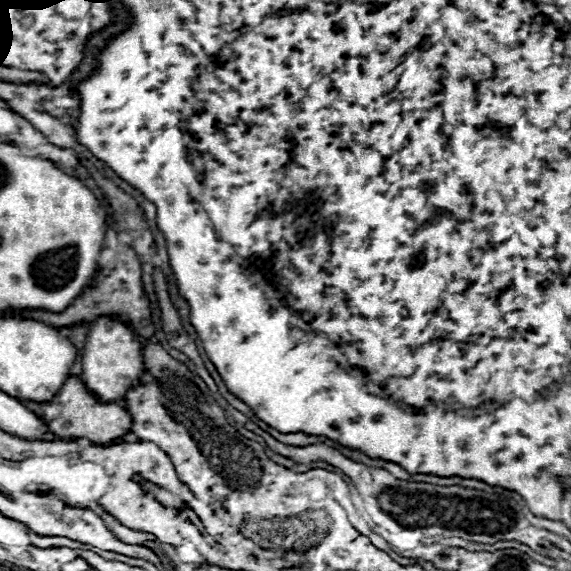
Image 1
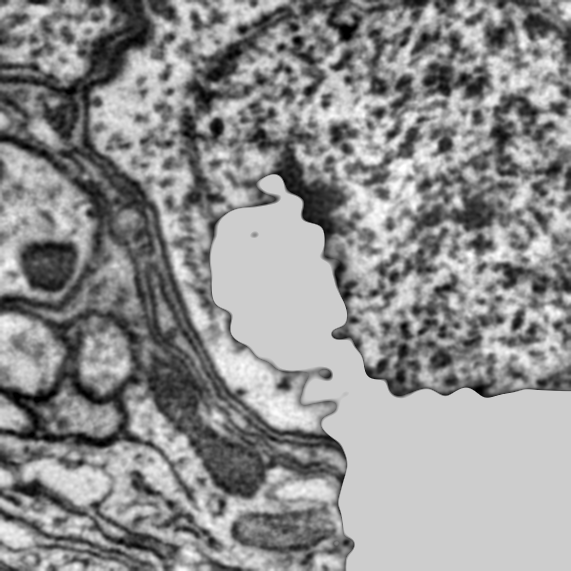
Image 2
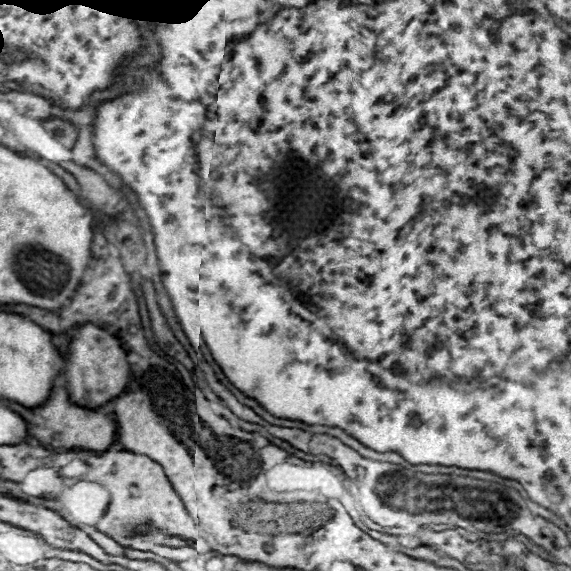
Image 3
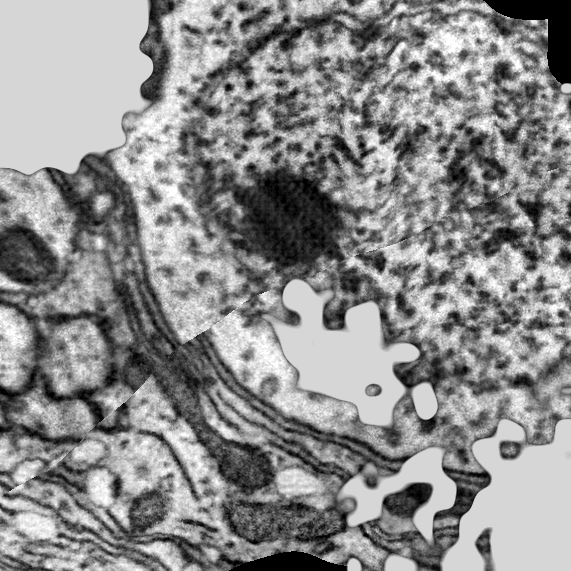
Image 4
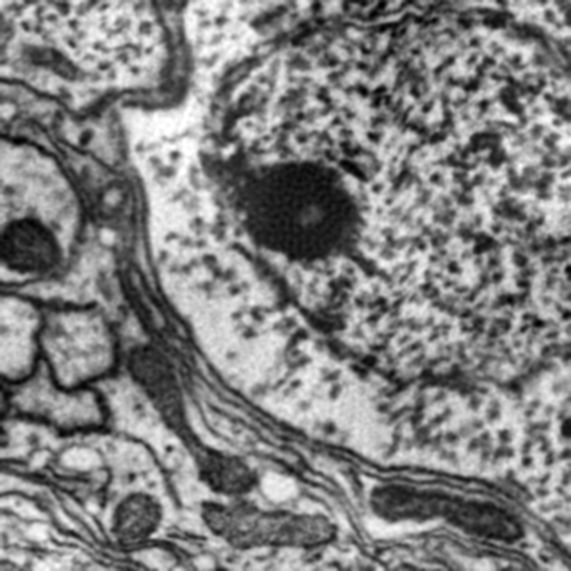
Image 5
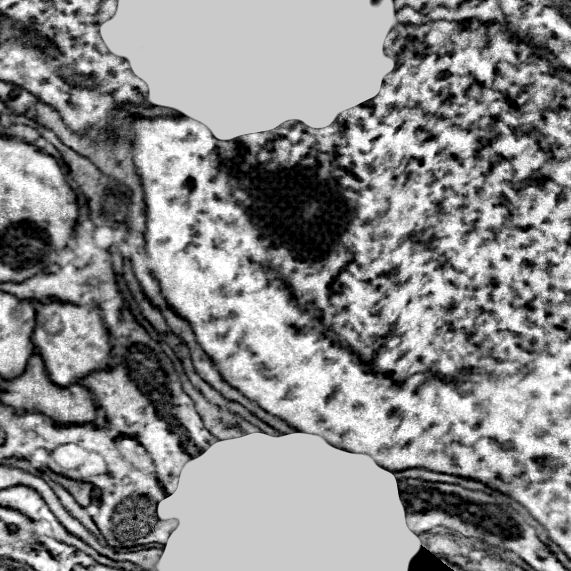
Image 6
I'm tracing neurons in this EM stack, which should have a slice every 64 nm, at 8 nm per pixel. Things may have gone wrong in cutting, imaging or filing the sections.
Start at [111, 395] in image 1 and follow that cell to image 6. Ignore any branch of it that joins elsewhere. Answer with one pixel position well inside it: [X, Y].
[83, 346]

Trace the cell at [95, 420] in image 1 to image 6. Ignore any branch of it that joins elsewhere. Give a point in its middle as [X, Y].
[35, 391]

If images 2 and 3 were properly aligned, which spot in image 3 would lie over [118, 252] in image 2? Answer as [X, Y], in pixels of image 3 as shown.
[118, 265]

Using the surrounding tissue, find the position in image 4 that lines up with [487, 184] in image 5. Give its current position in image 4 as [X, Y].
[476, 190]

